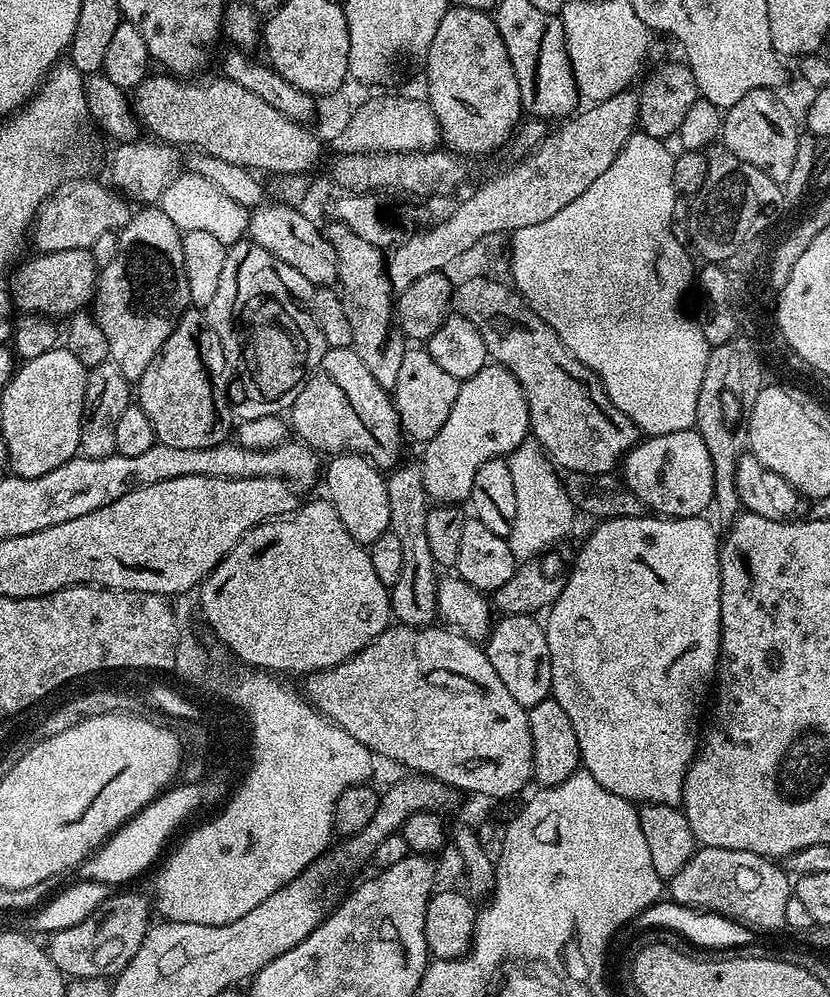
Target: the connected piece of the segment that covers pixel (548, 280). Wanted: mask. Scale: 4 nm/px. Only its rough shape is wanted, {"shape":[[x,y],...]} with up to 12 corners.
{"shape":[[674,152],[510,236],[515,291],[649,437],[695,425]]}

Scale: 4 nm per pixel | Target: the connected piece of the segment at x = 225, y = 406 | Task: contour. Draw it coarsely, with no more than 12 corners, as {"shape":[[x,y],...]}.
{"shape":[[189,310],[134,396],[159,443],[233,431],[228,359]]}

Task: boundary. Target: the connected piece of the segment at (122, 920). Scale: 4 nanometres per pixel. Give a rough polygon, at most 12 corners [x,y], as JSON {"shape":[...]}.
{"shape":[[109,895],[47,937],[65,978],[115,977],[148,932],[150,900]]}

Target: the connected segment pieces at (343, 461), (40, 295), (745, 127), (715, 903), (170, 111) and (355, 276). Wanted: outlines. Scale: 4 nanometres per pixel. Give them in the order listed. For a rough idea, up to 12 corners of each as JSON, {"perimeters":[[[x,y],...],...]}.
{"perimeters":[[[336,454],[322,484],[350,538],[390,529],[390,494],[364,456]],[[89,249],[36,254],[12,276],[21,313],[71,318],[89,307]],[[771,88],[723,113],[730,154],[783,182],[801,133]],[[700,846],[667,881],[674,903],[760,934],[794,894],[775,859]],[[150,74],[149,137],[308,174],[320,140],[227,78]],[[341,222],[326,235],[352,348],[395,389],[406,337],[394,326],[385,253]]]}

